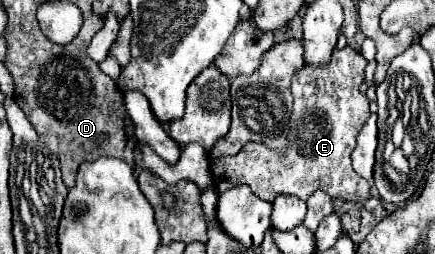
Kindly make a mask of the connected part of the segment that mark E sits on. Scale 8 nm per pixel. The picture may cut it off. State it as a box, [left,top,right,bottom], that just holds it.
[213,46,371,202]

